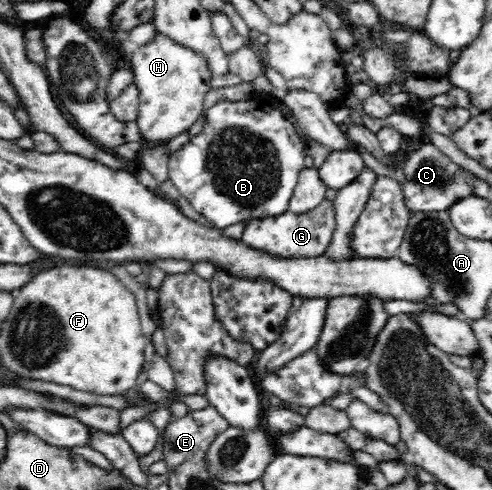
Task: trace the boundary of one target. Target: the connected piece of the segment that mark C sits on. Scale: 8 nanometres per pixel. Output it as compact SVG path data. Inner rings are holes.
M425 140L422 146L412 151L405 160L402 168L405 173L405 181L401 183L406 207L412 214L425 211L448 211L454 202L473 194L473 186L465 179L465 170L442 153L429 140Z

